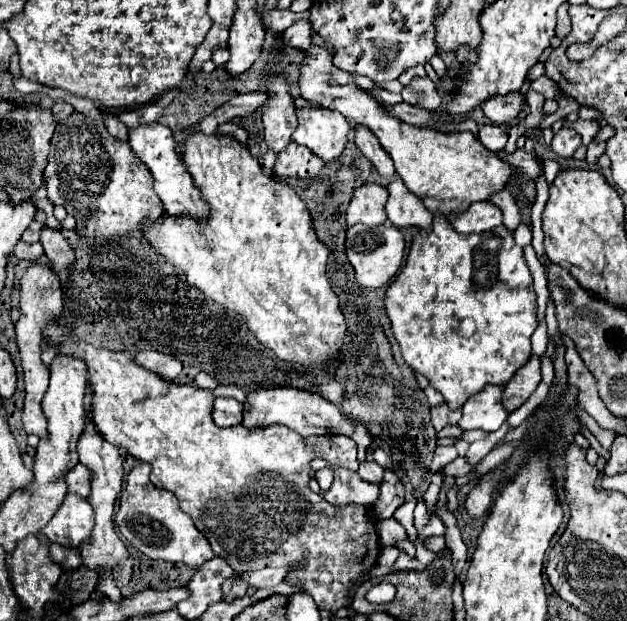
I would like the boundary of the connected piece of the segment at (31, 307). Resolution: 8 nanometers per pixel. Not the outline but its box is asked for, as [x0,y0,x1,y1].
[16,261,64,437]

